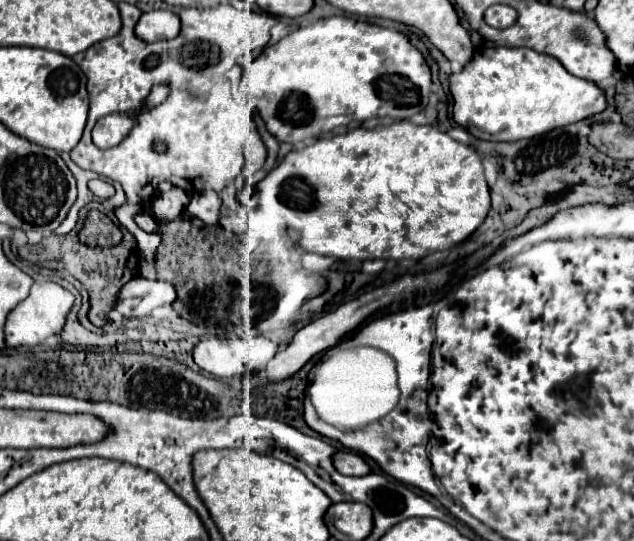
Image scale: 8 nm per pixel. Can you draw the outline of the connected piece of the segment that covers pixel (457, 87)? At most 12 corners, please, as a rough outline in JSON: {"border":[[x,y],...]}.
{"border":[[493,47],[449,75],[453,119],[529,139],[607,107],[549,55]]}

